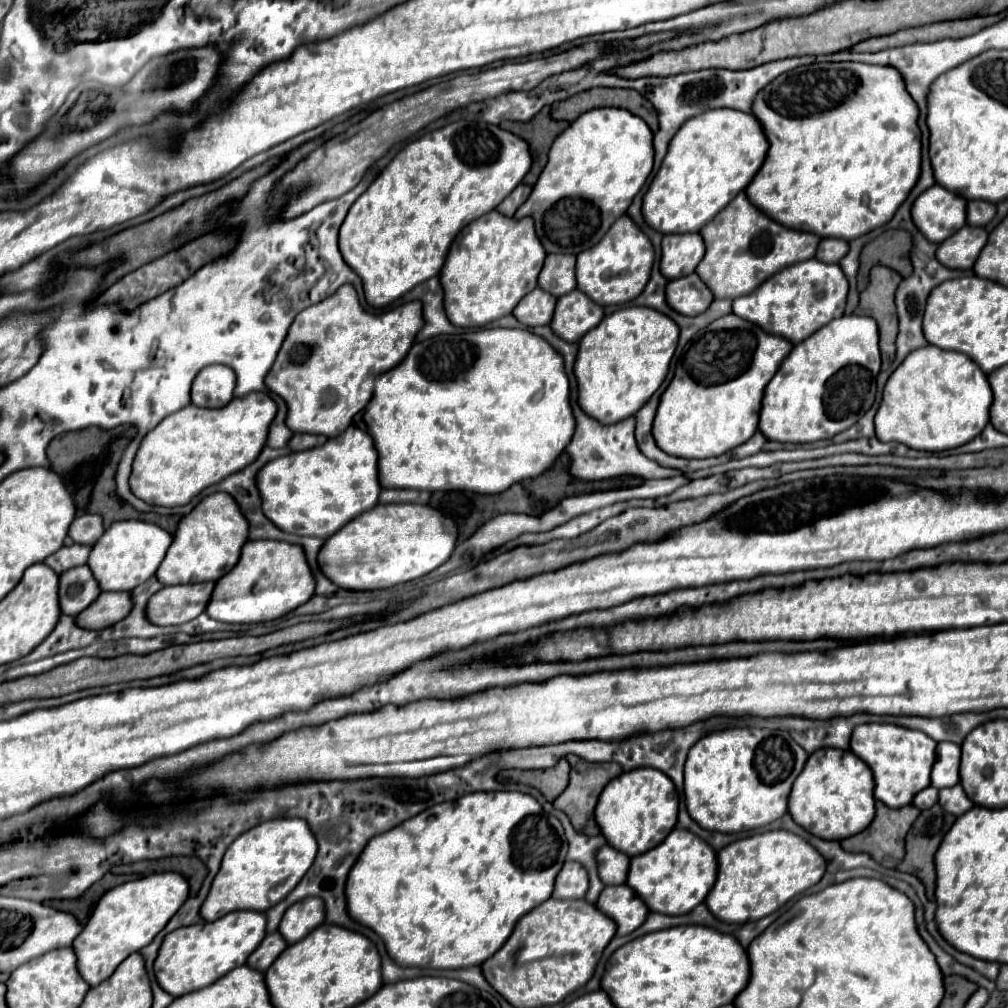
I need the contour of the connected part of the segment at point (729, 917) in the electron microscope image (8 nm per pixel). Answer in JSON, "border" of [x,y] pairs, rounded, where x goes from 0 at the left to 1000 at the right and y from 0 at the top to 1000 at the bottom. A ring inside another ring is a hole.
{"border":[[[781,822],[759,824],[733,832],[717,840],[711,846],[711,854],[711,874],[699,892],[699,898],[711,912],[719,916],[753,914],[755,910],[765,908],[783,892],[813,876],[820,862],[818,850],[814,850],[814,846],[797,830]]]}

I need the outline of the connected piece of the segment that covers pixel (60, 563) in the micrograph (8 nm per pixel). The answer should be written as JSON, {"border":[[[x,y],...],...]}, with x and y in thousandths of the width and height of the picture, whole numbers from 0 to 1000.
{"border":[[[72,539],[72,541],[61,543],[61,545],[59,545],[57,549],[53,549],[53,553],[49,553],[49,557],[45,557],[45,559],[47,559],[53,566],[63,568],[64,564],[72,564],[72,563],[78,563],[78,561],[86,561],[88,549],[90,549],[90,541]]]}

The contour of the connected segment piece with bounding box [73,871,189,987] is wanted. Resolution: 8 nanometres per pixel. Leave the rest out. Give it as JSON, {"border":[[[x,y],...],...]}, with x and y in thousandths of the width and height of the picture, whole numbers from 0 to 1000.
{"border":[[[172,864],[152,866],[106,884],[92,902],[92,908],[82,920],[82,926],[76,930],[76,934],[72,934],[80,969],[90,979],[108,971],[130,945],[146,939],[152,934],[152,930],[168,916],[186,890],[188,874],[180,866]]]}

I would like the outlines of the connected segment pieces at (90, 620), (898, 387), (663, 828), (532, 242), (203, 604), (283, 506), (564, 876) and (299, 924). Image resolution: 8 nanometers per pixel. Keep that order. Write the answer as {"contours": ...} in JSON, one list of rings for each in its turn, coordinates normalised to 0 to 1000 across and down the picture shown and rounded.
{"contours":[[[[100,588],[84,608],[76,610],[76,618],[84,624],[104,624],[124,614],[132,604],[130,588]]],[[[920,342],[918,346],[910,346],[902,350],[902,354],[898,354],[898,358],[882,374],[876,386],[876,398],[868,412],[870,436],[890,438],[912,447],[947,445],[957,441],[959,438],[965,438],[965,434],[969,434],[973,426],[977,426],[977,422],[981,420],[983,400],[985,400],[985,390],[983,390],[979,372],[973,368],[973,364],[965,356],[961,356],[957,350],[938,348],[926,342]]],[[[630,763],[604,775],[604,779],[594,789],[590,814],[596,820],[602,838],[622,846],[624,850],[630,850],[652,840],[666,826],[672,816],[672,799],[674,789],[668,775],[664,775],[660,767],[652,763]]],[[[495,209],[475,215],[453,233],[449,247],[445,247],[441,267],[436,273],[445,318],[453,324],[477,324],[505,313],[533,285],[541,255],[543,251],[531,231],[529,215],[511,217]]],[[[191,578],[162,582],[160,588],[152,590],[148,596],[148,614],[154,620],[182,620],[203,608],[213,578]]],[[[350,422],[314,445],[269,457],[259,465],[259,477],[255,477],[255,481],[259,481],[263,511],[279,527],[318,535],[326,535],[350,517],[350,513],[370,505],[380,485],[376,479],[372,439],[366,430]]],[[[563,854],[551,874],[551,892],[578,892],[584,882],[584,868],[578,858]]],[[[305,890],[303,894],[297,894],[295,898],[289,898],[283,904],[281,914],[277,918],[277,926],[289,938],[299,934],[307,924],[311,924],[320,914],[322,914],[322,896],[318,894],[318,890]]]]}

